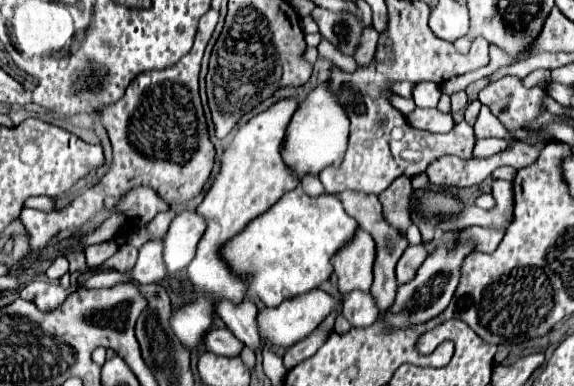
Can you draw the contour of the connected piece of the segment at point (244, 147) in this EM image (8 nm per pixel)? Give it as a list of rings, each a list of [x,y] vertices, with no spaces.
[[[284,98],[274,106],[270,106],[268,110],[250,118],[244,126],[240,126],[234,140],[220,156],[218,176],[214,178],[210,190],[196,208],[196,212],[206,218],[208,228],[198,244],[194,260],[188,266],[188,286],[194,302],[172,312],[172,330],[178,334],[178,338],[188,350],[196,350],[202,346],[202,334],[210,330],[216,300],[226,298],[238,304],[246,294],[244,282],[234,278],[234,274],[230,276],[228,266],[222,262],[220,246],[228,238],[236,236],[242,228],[246,228],[256,216],[274,206],[288,190],[294,190],[300,184],[294,172],[284,164],[280,156],[286,126],[296,108],[298,108],[296,98]]]

